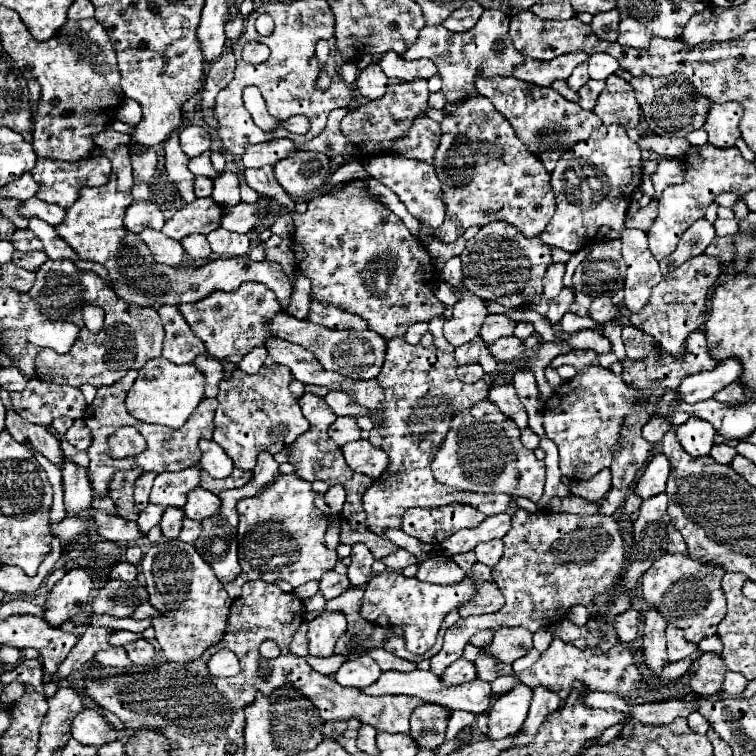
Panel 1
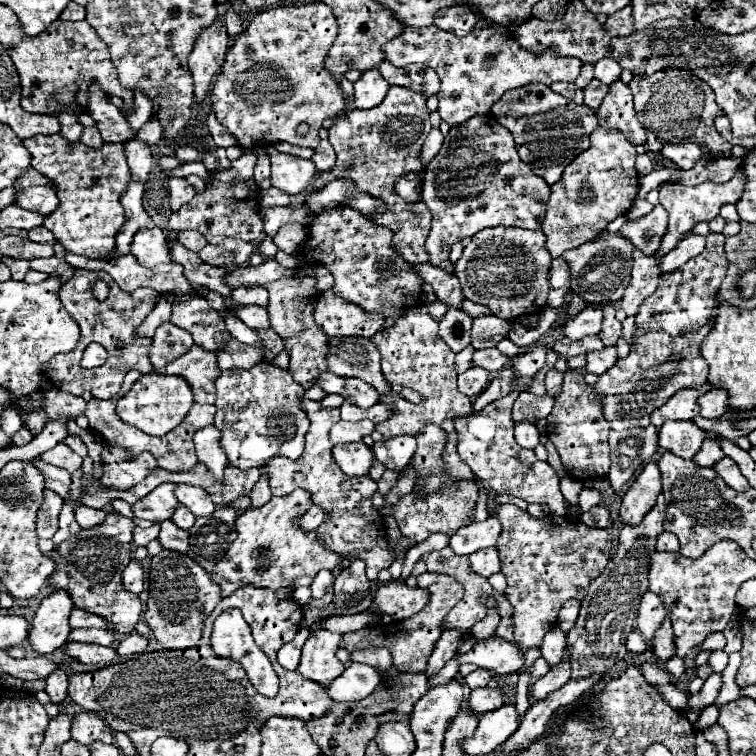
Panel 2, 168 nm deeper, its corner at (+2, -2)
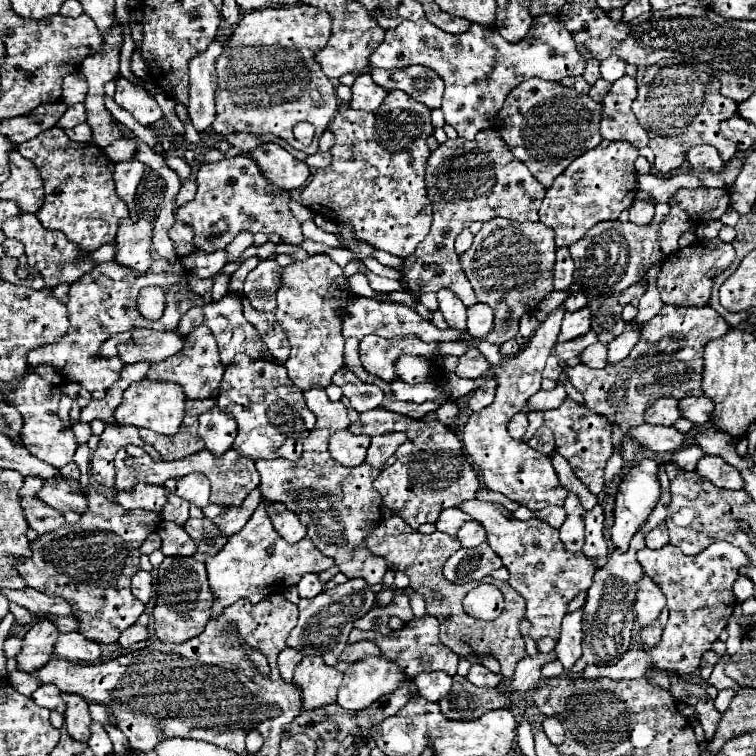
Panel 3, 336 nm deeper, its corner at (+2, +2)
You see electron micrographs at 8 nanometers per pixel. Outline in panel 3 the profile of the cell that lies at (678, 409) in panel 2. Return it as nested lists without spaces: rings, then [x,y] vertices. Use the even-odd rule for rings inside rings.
[[[673,397],[657,399],[643,415],[645,423],[649,423],[649,425],[673,425],[679,417],[681,417],[681,413],[677,409],[677,399],[673,399]]]

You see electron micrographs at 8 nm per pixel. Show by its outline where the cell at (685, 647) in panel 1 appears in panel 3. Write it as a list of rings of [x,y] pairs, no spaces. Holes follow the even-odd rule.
[[[667,609],[661,611],[661,615],[657,617],[657,623],[651,623],[649,627],[643,627],[639,631],[639,635],[641,635],[641,639],[645,641],[647,647],[655,647],[661,641],[661,631],[663,631],[665,623],[667,623]]]

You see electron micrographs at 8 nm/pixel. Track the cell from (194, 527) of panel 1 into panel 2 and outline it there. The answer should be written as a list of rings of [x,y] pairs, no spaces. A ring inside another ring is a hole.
[[[177,507],[177,511],[173,513],[173,517],[171,517],[171,521],[177,525],[177,527],[181,527],[181,529],[185,529],[185,531],[189,531],[191,527],[193,527],[193,523],[195,523],[195,517],[193,517],[193,513],[187,509],[187,507]]]

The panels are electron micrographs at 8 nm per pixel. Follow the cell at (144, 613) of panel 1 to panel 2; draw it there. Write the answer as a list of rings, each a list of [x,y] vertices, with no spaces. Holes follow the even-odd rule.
[[[109,513],[103,525],[95,529],[83,529],[59,545],[57,551],[61,553],[61,561],[57,563],[55,573],[49,577],[53,587],[69,591],[75,607],[107,617],[119,633],[131,633],[141,615],[139,597],[131,591],[125,591],[121,583],[121,571],[131,561],[129,543],[133,539],[133,529],[135,523],[129,517]]]

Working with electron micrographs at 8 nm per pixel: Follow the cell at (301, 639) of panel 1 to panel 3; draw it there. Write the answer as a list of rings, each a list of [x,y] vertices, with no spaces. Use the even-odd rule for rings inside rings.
[[[283,649],[281,655],[279,655],[279,673],[281,673],[281,679],[285,679],[287,683],[293,679],[293,671],[297,667],[297,663],[303,659],[303,653],[297,651],[297,649]]]

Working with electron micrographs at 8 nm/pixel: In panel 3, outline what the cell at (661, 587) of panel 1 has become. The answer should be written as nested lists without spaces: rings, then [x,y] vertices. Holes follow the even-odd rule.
[[[717,541],[693,557],[683,555],[673,545],[665,545],[657,551],[645,547],[637,553],[637,561],[667,597],[669,621],[665,625],[661,643],[657,643],[655,649],[631,649],[615,665],[587,667],[583,673],[585,679],[637,679],[643,677],[651,665],[659,671],[677,671],[683,675],[695,673],[701,655],[711,649],[713,641],[719,639],[737,605],[733,595],[733,581],[739,577],[737,569],[749,565],[745,553],[727,541]]]

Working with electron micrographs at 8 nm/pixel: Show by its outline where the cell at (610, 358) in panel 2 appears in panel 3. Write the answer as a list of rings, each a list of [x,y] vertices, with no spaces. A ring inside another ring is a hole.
[[[631,323],[631,325],[625,327],[625,331],[617,339],[613,339],[609,343],[609,363],[619,363],[631,353],[631,349],[637,343],[637,339],[641,337],[641,327],[643,325]]]

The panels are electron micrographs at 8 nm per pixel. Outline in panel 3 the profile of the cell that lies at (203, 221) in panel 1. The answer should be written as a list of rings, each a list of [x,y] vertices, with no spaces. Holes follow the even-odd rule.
[[[231,157],[217,163],[207,163],[197,171],[197,195],[193,201],[177,209],[177,219],[191,225],[195,233],[195,247],[207,253],[225,249],[237,233],[277,233],[285,243],[299,245],[305,237],[301,223],[291,215],[289,191],[273,191],[269,181],[261,175],[257,163],[249,157]]]

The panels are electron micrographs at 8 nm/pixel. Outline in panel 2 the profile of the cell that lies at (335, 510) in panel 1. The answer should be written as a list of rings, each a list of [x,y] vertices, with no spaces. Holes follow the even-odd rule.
[[[313,505],[313,507],[303,515],[303,519],[301,519],[299,523],[301,523],[301,527],[303,527],[305,531],[315,531],[327,517],[329,517],[329,513],[327,513],[323,507]]]

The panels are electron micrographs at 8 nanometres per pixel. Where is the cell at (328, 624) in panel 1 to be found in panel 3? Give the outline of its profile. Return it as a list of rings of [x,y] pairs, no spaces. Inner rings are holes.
[[[305,657],[293,677],[293,685],[301,689],[301,703],[305,711],[313,711],[337,701],[337,689],[343,673],[325,665],[321,657]]]

